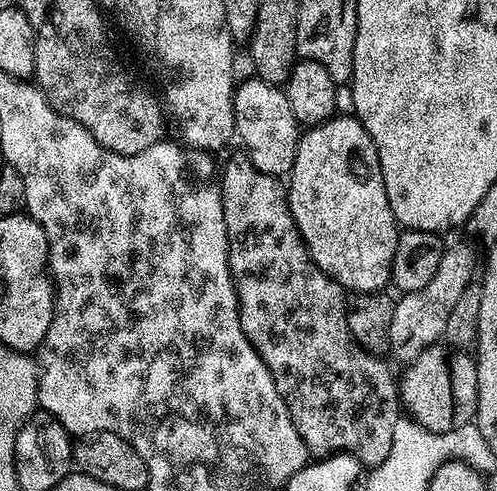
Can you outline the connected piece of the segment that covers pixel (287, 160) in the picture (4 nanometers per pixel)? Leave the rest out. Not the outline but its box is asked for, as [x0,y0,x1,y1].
[233,76,303,175]

